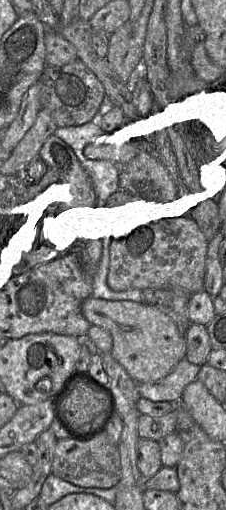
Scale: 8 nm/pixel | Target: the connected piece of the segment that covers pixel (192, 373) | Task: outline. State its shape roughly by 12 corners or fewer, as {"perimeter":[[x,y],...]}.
{"perimeter":[[184,357],[161,380],[138,384],[152,401],[180,402],[200,365]]}

